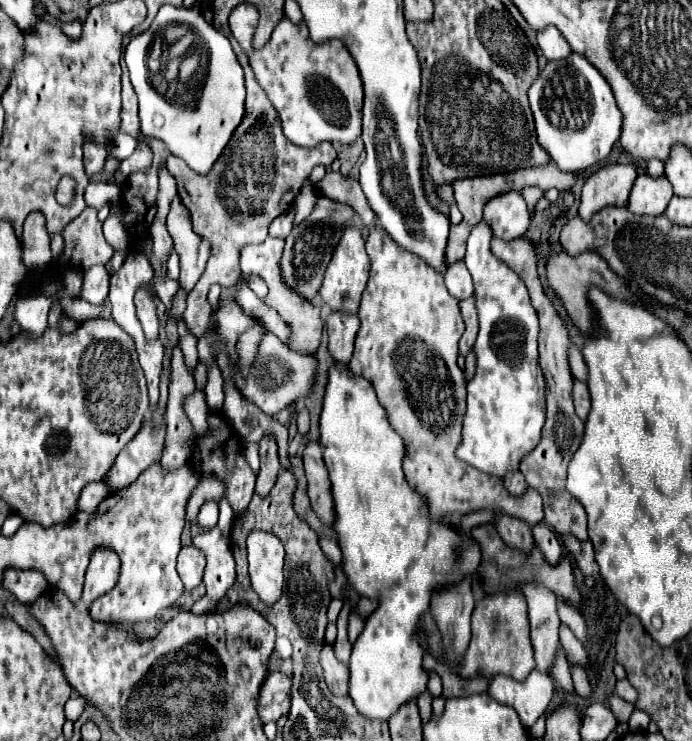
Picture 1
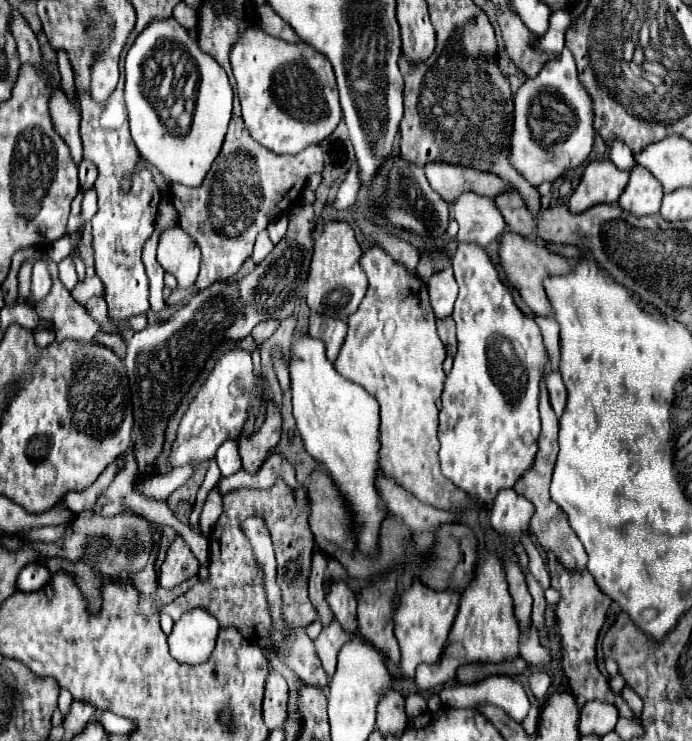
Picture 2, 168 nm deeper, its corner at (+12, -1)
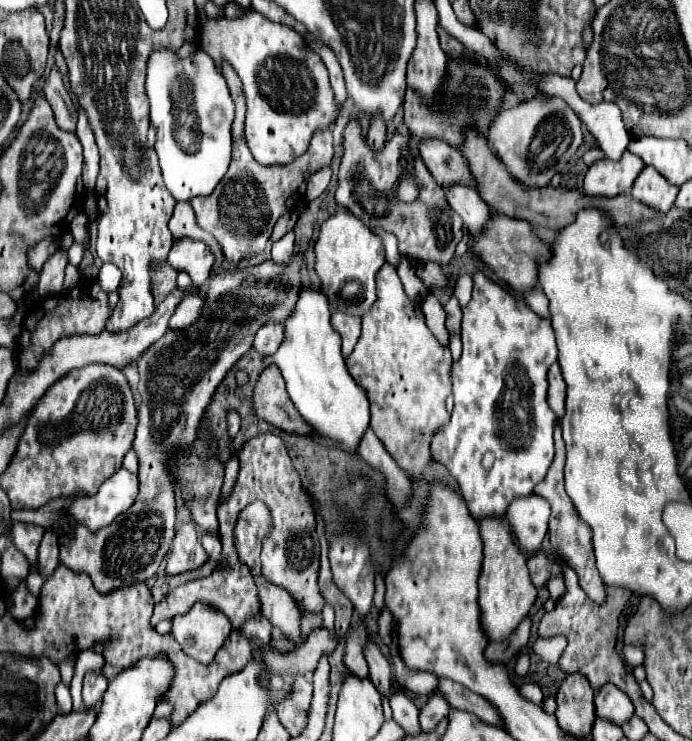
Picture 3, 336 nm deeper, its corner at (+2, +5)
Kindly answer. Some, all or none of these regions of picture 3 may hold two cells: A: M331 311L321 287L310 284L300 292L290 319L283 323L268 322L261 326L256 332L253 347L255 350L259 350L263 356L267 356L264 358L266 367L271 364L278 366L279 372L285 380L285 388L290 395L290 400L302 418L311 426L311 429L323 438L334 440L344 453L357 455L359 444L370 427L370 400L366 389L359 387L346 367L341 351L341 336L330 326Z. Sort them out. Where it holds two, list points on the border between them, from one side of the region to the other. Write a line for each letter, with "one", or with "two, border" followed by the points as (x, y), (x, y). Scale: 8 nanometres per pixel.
A: two, border (283, 323), (284, 333), (282, 340), (277, 350), (267, 357)

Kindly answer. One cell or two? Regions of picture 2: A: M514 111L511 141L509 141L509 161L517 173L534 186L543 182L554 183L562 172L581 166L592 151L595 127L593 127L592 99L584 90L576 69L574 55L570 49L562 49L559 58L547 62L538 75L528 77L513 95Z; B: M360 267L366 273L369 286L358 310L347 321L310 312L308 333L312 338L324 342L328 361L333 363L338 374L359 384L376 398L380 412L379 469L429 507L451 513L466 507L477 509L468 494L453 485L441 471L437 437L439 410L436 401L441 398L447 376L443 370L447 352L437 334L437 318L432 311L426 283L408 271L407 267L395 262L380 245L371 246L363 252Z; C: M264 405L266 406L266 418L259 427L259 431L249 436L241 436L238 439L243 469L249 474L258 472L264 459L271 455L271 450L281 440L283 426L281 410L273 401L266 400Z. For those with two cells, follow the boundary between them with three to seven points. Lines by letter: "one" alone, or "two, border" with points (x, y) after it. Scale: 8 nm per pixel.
A: one
B: two, border (347, 321), (348, 327), (344, 341), (333, 362)
C: one

